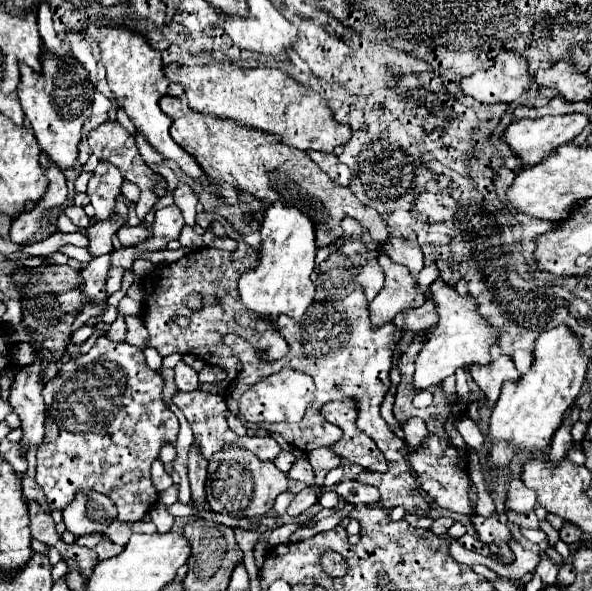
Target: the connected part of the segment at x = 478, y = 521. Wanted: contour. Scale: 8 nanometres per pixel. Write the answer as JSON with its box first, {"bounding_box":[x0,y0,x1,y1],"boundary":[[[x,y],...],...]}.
{"bounding_box":[471,515,511,545],"boundary":[[[473,515],[471,517],[473,521],[473,527],[477,531],[477,535],[481,537],[481,541],[493,545],[495,541],[501,541],[501,543],[509,543],[511,539],[511,533],[509,533],[509,527],[499,523],[497,515],[493,517],[481,517],[481,515]]]}

